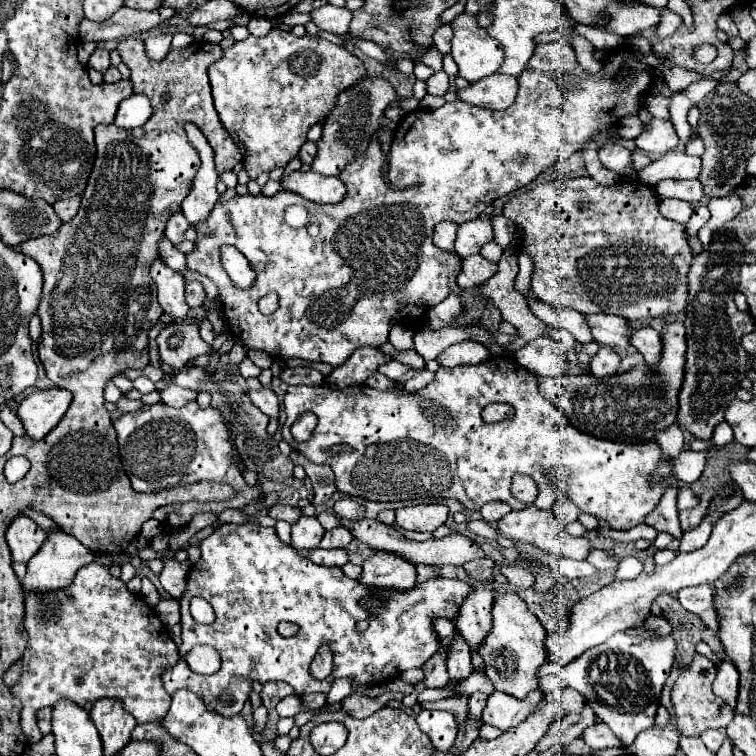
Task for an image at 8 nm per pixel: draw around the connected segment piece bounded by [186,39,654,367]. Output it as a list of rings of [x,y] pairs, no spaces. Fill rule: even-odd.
[[[558,39],[558,41],[552,41],[552,43],[546,43],[546,45],[538,45],[534,55],[530,57],[526,69],[520,73],[518,77],[518,95],[516,95],[516,101],[508,107],[508,109],[502,109],[502,111],[492,111],[492,109],[480,109],[480,107],[472,107],[464,101],[452,101],[452,103],[444,103],[440,109],[416,109],[412,113],[406,113],[402,117],[402,121],[398,123],[396,131],[394,131],[394,141],[392,141],[392,151],[388,155],[384,155],[380,151],[380,145],[378,141],[370,141],[370,145],[366,147],[364,153],[358,153],[342,171],[340,171],[340,181],[348,187],[348,195],[340,201],[340,203],[332,203],[332,205],[320,205],[320,203],[312,203],[312,201],[306,201],[304,197],[300,195],[292,195],[290,191],[278,191],[274,197],[266,197],[266,195],[236,195],[228,201],[222,201],[222,203],[216,203],[214,209],[210,211],[208,219],[206,221],[200,221],[196,223],[196,241],[194,241],[194,251],[186,255],[186,267],[190,271],[198,271],[206,277],[210,277],[216,285],[218,285],[218,291],[220,291],[220,297],[222,297],[222,313],[230,325],[230,331],[232,335],[238,337],[238,341],[242,341],[248,349],[262,349],[266,351],[268,355],[272,357],[278,357],[278,359],[292,359],[292,357],[300,357],[300,359],[308,359],[308,361],[324,361],[324,363],[330,363],[332,367],[336,367],[338,363],[344,363],[350,353],[358,347],[380,347],[388,341],[388,333],[394,325],[408,325],[408,327],[414,327],[418,323],[408,323],[408,321],[422,321],[424,317],[424,307],[434,307],[438,305],[440,301],[444,301],[450,293],[456,293],[460,295],[462,289],[458,287],[456,283],[456,277],[460,273],[460,257],[458,255],[452,255],[452,253],[446,253],[446,251],[440,251],[436,249],[436,245],[432,243],[432,233],[434,233],[434,225],[440,223],[440,221],[454,221],[454,223],[464,223],[464,221],[470,221],[470,219],[476,219],[486,207],[490,207],[490,203],[498,197],[504,197],[524,185],[528,185],[532,179],[536,179],[544,169],[548,169],[552,163],[560,161],[560,159],[568,159],[570,155],[574,155],[576,151],[584,149],[586,143],[590,143],[594,139],[596,133],[600,131],[608,131],[610,127],[618,127],[620,119],[628,117],[628,115],[638,115],[640,107],[642,107],[642,99],[646,95],[646,91],[650,89],[652,81],[654,81],[654,69],[650,65],[644,65],[638,61],[636,57],[638,53],[632,49],[632,47],[620,47],[616,49],[616,53],[608,53],[606,57],[606,63],[602,65],[602,69],[598,73],[588,73],[586,69],[582,69],[576,61],[576,55],[574,55],[574,49],[570,47],[570,43],[566,39]],[[572,75],[572,79],[576,81],[576,85],[572,89],[562,89],[560,87],[560,81],[564,77]],[[290,205],[302,205],[306,207],[308,211],[308,223],[302,225],[302,227],[290,227],[284,219],[284,211],[290,207]],[[220,245],[234,245],[238,251],[242,251],[242,255],[254,265],[254,271],[256,271],[256,281],[252,287],[248,289],[238,289],[230,279],[228,275],[222,271],[222,265],[220,265]],[[268,293],[276,293],[278,295],[278,309],[272,313],[272,315],[262,315],[258,311],[258,299],[268,295]]]

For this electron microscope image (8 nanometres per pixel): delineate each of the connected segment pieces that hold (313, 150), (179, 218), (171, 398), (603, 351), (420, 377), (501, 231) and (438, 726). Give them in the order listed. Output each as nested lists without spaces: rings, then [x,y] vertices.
[[[304,143],[298,155],[302,157],[302,163],[304,163],[304,165],[310,165],[310,163],[314,161],[316,153],[318,153],[318,147],[316,147],[316,143]]]
[[[174,211],[174,215],[168,217],[166,221],[166,237],[176,245],[180,241],[184,241],[184,231],[190,227],[190,223],[186,221],[184,213],[182,211]]]
[[[168,385],[162,393],[160,393],[160,399],[162,403],[170,405],[170,407],[182,407],[184,403],[196,399],[196,391],[192,389],[186,389],[186,387],[180,387],[180,385]]]
[[[600,347],[596,355],[592,355],[590,359],[590,371],[596,377],[606,377],[606,375],[614,375],[618,371],[620,365],[620,357],[612,347]]]
[[[423,370],[412,379],[407,381],[403,386],[408,392],[414,393],[424,388],[434,380],[434,372]]]
[[[498,215],[498,217],[492,217],[492,223],[494,223],[494,241],[506,249],[514,237],[514,227],[512,223],[504,217],[504,215]]]
[[[424,709],[416,717],[416,723],[418,723],[420,731],[430,737],[432,745],[442,753],[448,751],[448,747],[452,747],[456,735],[458,735],[454,717],[448,715],[446,711],[426,711]]]

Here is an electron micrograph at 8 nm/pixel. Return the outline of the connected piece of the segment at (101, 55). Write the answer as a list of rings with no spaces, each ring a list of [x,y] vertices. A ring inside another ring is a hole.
[[[100,47],[100,49],[96,49],[96,51],[94,51],[94,55],[90,57],[88,65],[90,65],[90,67],[94,67],[96,71],[104,73],[104,71],[112,65],[112,63],[110,63],[110,53],[108,53],[106,49],[102,49],[102,47]]]

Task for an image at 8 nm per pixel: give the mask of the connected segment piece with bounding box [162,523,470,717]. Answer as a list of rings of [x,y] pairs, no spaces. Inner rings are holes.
[[[254,523],[246,525],[222,525],[218,527],[210,537],[206,537],[200,543],[202,557],[198,563],[192,565],[188,573],[188,585],[184,591],[184,597],[180,599],[182,605],[182,645],[178,647],[180,655],[188,653],[194,645],[212,645],[218,649],[222,657],[222,669],[214,675],[196,675],[190,671],[188,663],[180,659],[174,667],[168,667],[162,673],[164,689],[172,695],[178,689],[188,689],[194,695],[198,695],[204,705],[222,715],[232,717],[238,715],[244,707],[244,673],[252,681],[266,683],[266,681],[286,681],[294,687],[298,695],[304,693],[328,693],[334,679],[340,677],[354,677],[352,685],[368,683],[368,685],[382,685],[390,679],[398,677],[398,671],[406,671],[412,667],[422,667],[436,651],[438,651],[438,635],[432,627],[434,617],[448,617],[456,615],[460,609],[460,603],[464,601],[464,595],[468,595],[470,587],[464,581],[458,579],[428,579],[426,583],[416,585],[412,591],[398,593],[398,591],[376,591],[372,587],[364,587],[362,583],[348,579],[342,569],[338,567],[324,567],[316,565],[306,557],[300,557],[292,547],[286,543],[280,543],[276,531],[272,527],[260,527]],[[190,597],[204,597],[214,613],[216,621],[212,625],[200,625],[190,615]],[[288,621],[300,627],[300,631],[294,637],[284,639],[278,635],[278,623]],[[368,621],[366,631],[358,631],[356,623]],[[320,645],[328,645],[328,649],[334,655],[334,669],[332,675],[316,681],[308,673],[308,667],[318,653]],[[222,691],[230,691],[234,699],[238,701],[238,707],[224,707],[218,697]]]

